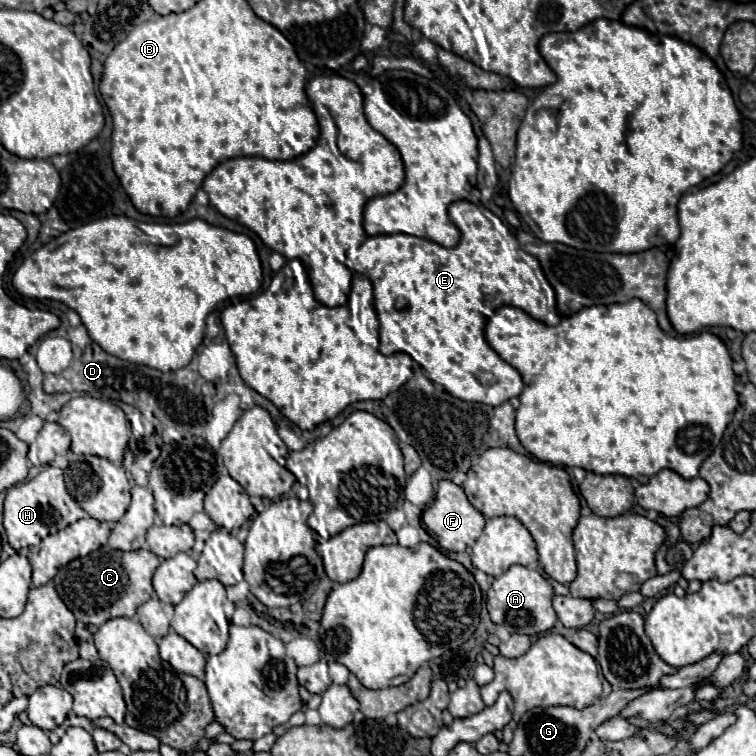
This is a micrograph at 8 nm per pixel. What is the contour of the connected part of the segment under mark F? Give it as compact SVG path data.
M440 480L438 490L436 490L436 498L424 510L422 522L424 522L426 530L436 536L438 546L448 550L448 552L468 550L484 530L484 516L476 508L472 508L472 504L468 504L468 498L466 498L464 490L450 480Z

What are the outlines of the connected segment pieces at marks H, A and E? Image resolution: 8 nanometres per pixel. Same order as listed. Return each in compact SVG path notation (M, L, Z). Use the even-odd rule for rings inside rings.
M46 466L36 478L16 484L6 492L4 528L6 528L8 542L14 550L38 546L44 536L48 536L60 528L66 528L68 524L72 524L84 516L86 516L86 512L78 506L78 502L66 490L62 470L54 468L54 466Z
M510 566L504 574L494 578L486 594L486 608L494 624L506 626L506 630L512 634L526 634L530 638L536 638L538 634L548 632L556 622L552 596L554 596L552 586L538 570L526 566Z
M458 200L450 206L450 220L454 220L454 224L461 232L461 240L454 248L444 248L430 240L402 233L370 236L362 242L358 251L351 249L347 251L345 264L352 271L354 269L357 272L358 268L358 272L364 272L372 280L374 306L380 320L378 350L382 354L386 356L397 352L410 354L430 374L430 380L444 386L448 394L466 402L500 406L508 402L512 396L520 396L524 384L516 368L500 360L500 356L488 346L484 338L484 326L486 326L484 316L490 314L490 310L494 308L510 305L522 308L532 318L544 324L555 326L561 320L556 308L556 294L548 284L546 276L542 274L538 260L524 252L508 225L487 208L466 200ZM398 298L408 300L406 310L396 308Z

